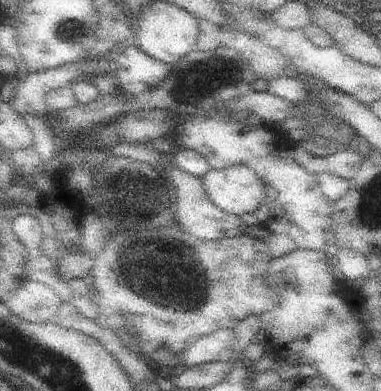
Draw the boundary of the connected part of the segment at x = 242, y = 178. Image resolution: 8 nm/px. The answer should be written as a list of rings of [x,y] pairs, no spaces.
[[[247,165],[209,170],[202,180],[209,198],[234,215],[254,213],[267,200],[267,184]]]

